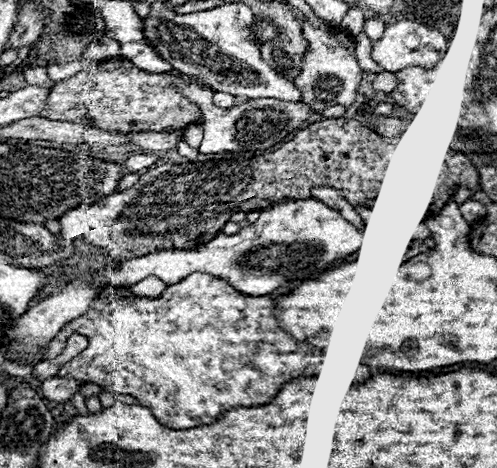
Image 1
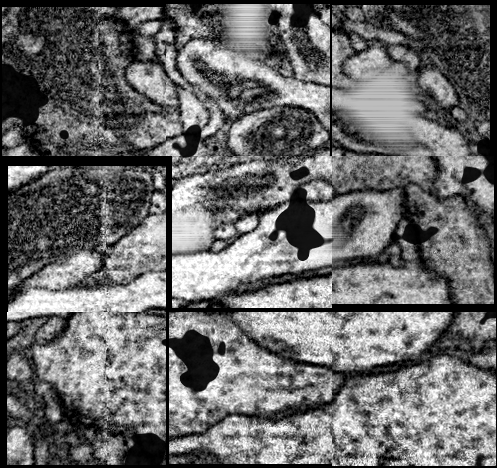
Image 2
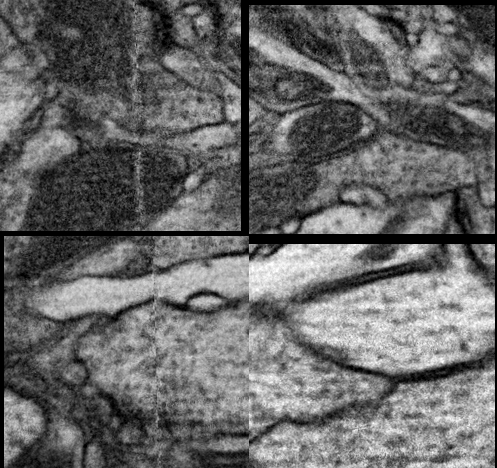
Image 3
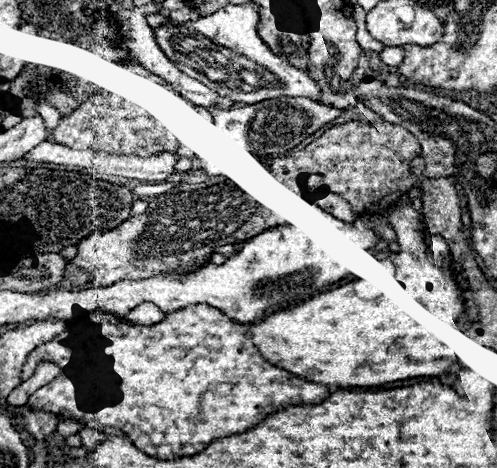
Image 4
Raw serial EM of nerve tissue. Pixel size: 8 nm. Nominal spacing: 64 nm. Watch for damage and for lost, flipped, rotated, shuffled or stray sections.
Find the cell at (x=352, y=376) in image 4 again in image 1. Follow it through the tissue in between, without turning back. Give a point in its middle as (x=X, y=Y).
(x=447, y=304)

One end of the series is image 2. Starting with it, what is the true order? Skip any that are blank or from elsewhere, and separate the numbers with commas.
2, 3, 4, 1

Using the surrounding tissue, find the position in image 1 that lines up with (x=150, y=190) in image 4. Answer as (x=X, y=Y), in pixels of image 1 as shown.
(x=151, y=160)

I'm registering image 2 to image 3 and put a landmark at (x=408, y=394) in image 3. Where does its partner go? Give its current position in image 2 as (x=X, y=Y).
(x=356, y=391)

